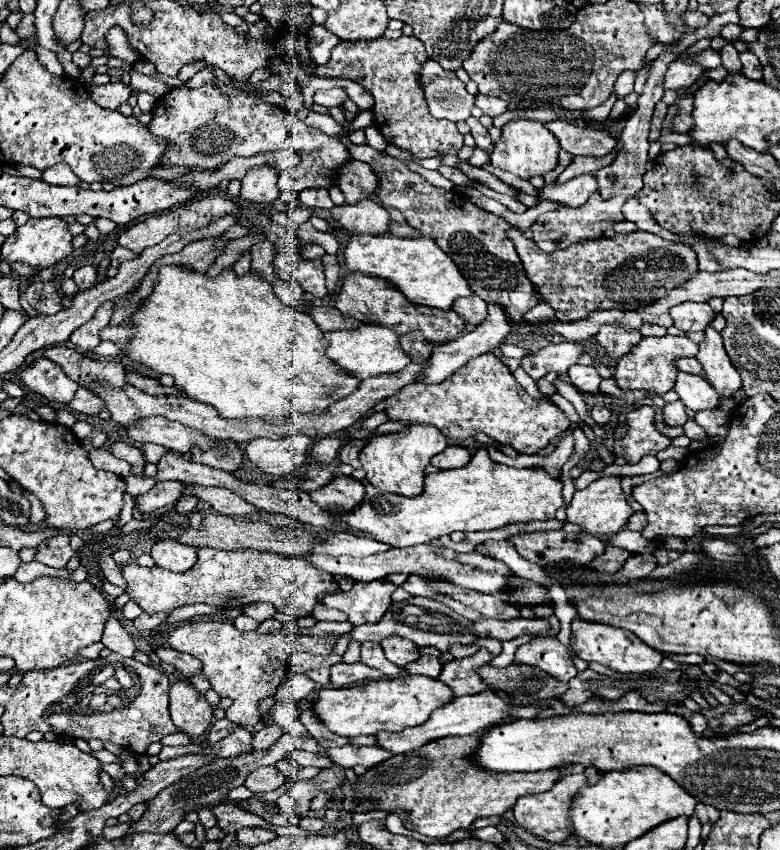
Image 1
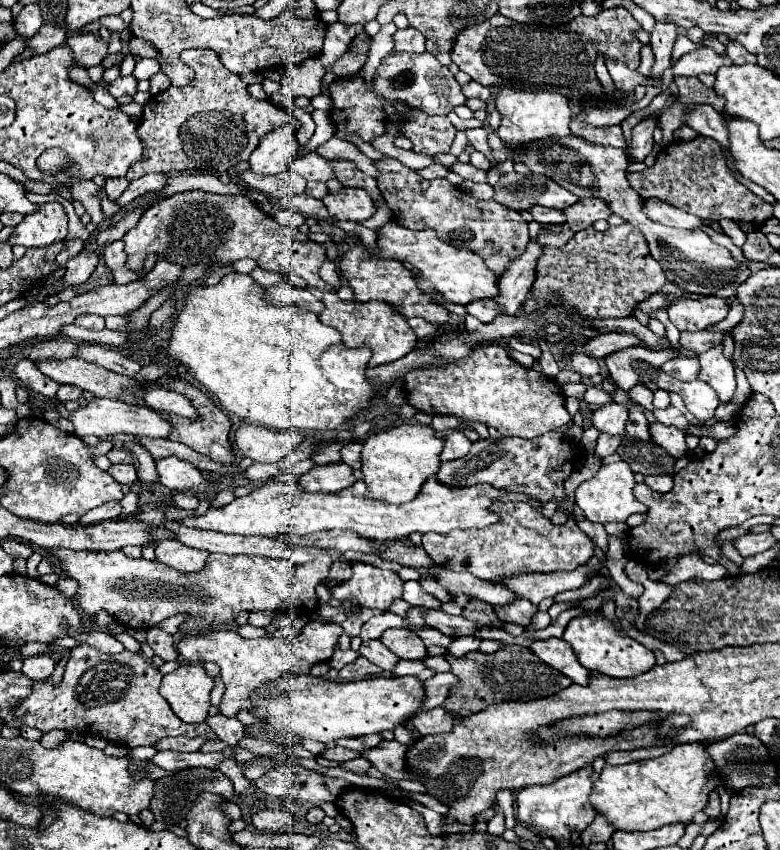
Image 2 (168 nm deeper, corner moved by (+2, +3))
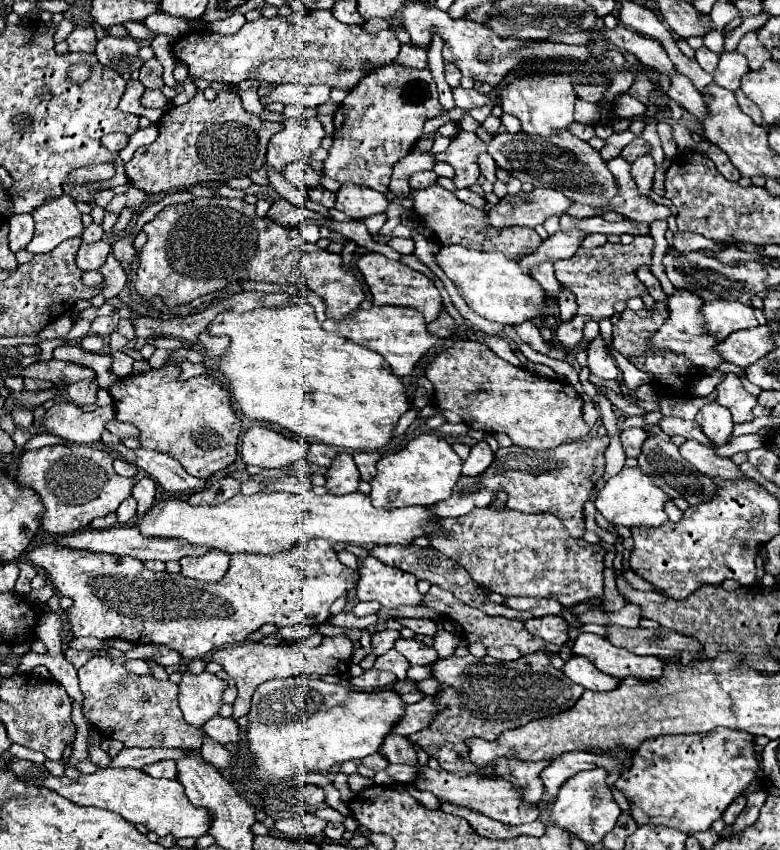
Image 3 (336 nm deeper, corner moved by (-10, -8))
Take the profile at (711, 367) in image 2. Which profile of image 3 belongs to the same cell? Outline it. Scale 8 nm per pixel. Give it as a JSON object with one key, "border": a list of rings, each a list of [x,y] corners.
{"border":[[[727,373],[721,377],[721,383],[715,387],[717,397],[715,401],[723,407],[727,407],[733,415],[735,423],[745,423],[753,419],[753,407],[757,405],[757,399],[745,391],[741,379],[733,373]]]}

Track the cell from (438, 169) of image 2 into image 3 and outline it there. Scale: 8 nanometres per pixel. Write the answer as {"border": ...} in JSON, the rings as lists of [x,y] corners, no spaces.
{"border":[[[421,171],[421,173],[413,173],[411,179],[409,179],[409,185],[413,189],[425,189],[425,187],[431,187],[437,183],[437,175],[433,171]]]}

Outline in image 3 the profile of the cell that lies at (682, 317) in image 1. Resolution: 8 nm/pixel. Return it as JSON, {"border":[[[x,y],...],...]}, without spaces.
{"border":[[[711,301],[703,305],[703,311],[699,311],[705,319],[707,333],[715,339],[725,339],[729,333],[739,329],[749,329],[757,325],[757,319],[753,315],[753,307],[747,307],[739,301]]]}

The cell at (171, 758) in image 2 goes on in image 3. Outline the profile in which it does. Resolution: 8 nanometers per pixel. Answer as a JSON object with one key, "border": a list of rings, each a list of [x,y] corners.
{"border":[[[157,761],[151,763],[147,767],[143,767],[143,771],[151,777],[165,777],[165,779],[175,779],[177,775],[177,763],[175,761]]]}

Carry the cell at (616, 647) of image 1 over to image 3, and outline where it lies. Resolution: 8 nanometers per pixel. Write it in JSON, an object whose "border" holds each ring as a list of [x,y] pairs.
{"border":[[[581,633],[573,643],[573,653],[587,657],[599,671],[617,679],[659,679],[663,661],[655,657],[641,657],[623,647],[615,647],[601,635]]]}

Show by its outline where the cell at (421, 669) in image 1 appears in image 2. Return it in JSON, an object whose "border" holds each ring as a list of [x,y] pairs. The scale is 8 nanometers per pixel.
{"border":[[[399,660],[391,672],[393,676],[415,676],[419,680],[429,680],[435,672],[431,672],[423,660]]]}

